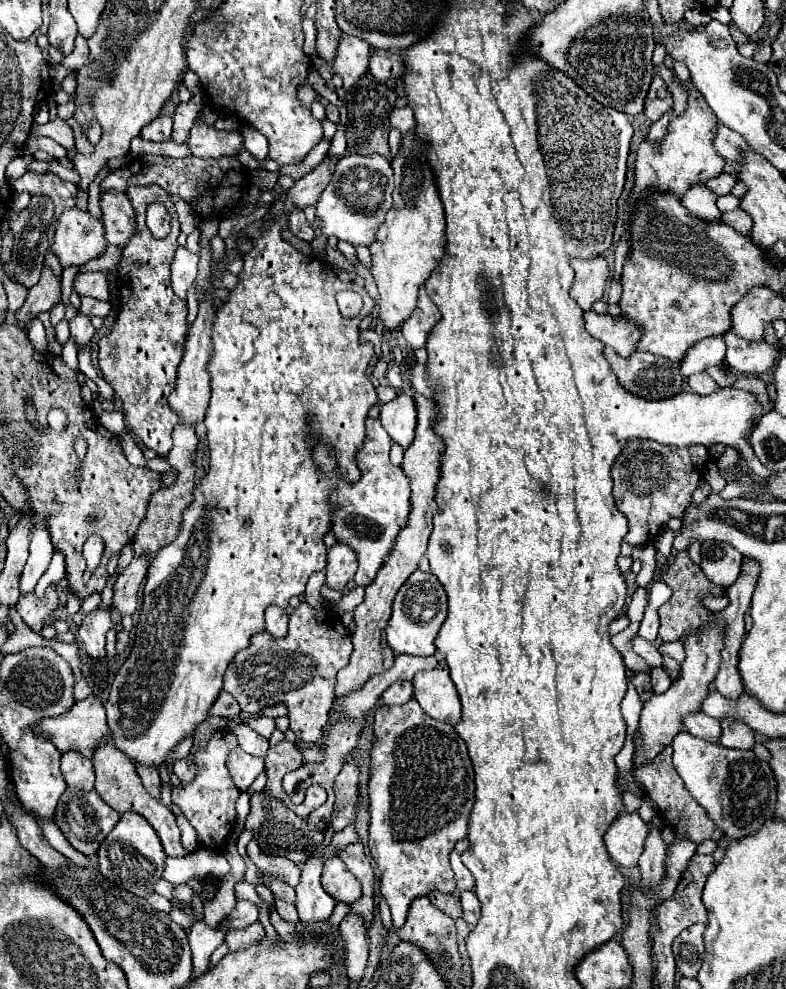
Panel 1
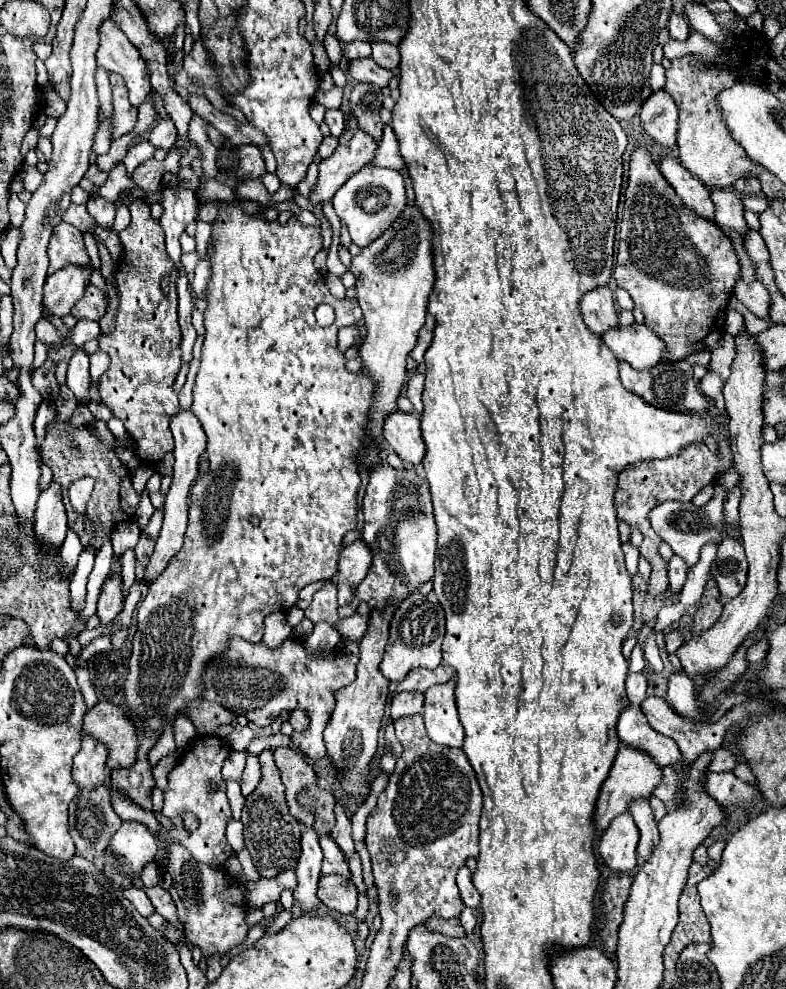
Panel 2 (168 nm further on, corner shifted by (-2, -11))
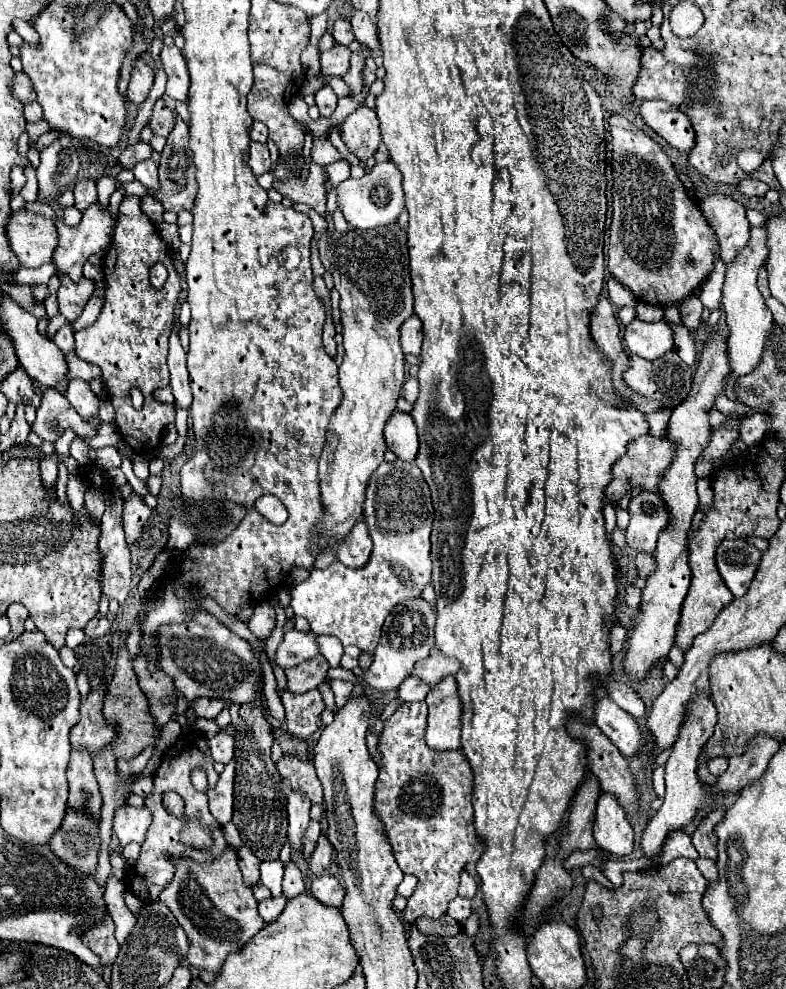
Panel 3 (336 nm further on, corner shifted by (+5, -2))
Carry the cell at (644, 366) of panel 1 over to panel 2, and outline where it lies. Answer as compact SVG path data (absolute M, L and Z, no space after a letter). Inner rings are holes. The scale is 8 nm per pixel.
M695 352L683 360L663 362L663 364L657 364L657 368L647 368L647 370L635 370L627 362L621 362L619 372L621 372L623 386L627 390L631 390L633 394L641 396L651 406L659 406L659 408L671 410L671 412L705 414L709 408L709 400L705 398L705 394L699 392L697 382L693 380L693 364L695 362L709 362L709 360L711 360L709 352Z

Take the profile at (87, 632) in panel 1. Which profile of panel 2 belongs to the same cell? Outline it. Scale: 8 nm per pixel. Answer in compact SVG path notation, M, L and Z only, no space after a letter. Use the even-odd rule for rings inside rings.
M113 556L113 566L109 576L105 578L97 602L97 616L101 618L101 624L111 624L115 616L123 610L123 576L121 576L121 562L117 556Z

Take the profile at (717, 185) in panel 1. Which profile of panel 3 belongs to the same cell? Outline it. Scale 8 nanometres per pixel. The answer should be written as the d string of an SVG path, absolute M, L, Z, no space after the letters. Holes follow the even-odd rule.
M714 193L700 199L700 209L720 239L720 259L730 265L732 259L740 255L740 251L748 245L750 239L746 207L728 195Z

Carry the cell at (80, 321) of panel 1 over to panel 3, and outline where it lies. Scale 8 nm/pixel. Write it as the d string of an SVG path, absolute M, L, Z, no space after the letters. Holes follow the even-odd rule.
M72 379L68 383L68 389L66 389L66 399L70 401L70 405L82 415L82 419L92 419L98 415L98 405L100 405L100 399L92 393L88 381L84 379Z

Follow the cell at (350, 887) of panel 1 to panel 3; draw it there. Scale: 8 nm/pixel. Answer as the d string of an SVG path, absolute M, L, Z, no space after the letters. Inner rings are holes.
M322 873L316 879L312 879L310 891L320 903L332 905L332 907L340 907L342 899L344 899L344 885L328 873Z

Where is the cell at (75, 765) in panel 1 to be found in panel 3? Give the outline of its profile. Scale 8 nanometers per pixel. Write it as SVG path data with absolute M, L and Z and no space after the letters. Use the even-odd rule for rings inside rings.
M94 689L80 705L80 721L70 731L72 749L86 749L92 755L100 755L108 743L116 737L116 731L106 725L102 717L104 689Z

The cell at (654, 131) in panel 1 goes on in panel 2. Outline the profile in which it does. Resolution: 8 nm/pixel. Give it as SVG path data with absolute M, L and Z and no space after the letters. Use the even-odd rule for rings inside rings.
M675 158L661 160L659 170L663 172L665 180L675 188L683 204L693 208L699 216L713 220L713 202L709 198L709 190L695 176L691 176L691 172L687 172Z

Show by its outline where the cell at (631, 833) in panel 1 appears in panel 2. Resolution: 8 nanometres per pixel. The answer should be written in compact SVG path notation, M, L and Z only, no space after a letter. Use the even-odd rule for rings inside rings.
M629 812L611 820L609 828L599 838L599 854L603 862L617 872L631 872L637 864L639 830Z

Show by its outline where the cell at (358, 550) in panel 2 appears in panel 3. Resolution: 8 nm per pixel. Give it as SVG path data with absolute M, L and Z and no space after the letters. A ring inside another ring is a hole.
M358 521L354 529L346 535L346 539L336 547L338 561L352 569L364 567L370 559L370 553L372 553L372 539L368 535L364 521Z

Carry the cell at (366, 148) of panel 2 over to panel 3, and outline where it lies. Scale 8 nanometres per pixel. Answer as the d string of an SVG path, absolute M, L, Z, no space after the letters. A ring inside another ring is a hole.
M364 105L358 107L340 125L340 137L348 151L354 153L362 165L366 165L366 161L376 153L378 145L382 143L376 111Z

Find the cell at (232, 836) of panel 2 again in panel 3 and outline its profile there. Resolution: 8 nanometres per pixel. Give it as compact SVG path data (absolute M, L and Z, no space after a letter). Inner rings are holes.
M228 763L226 769L220 773L220 781L214 787L214 791L208 791L210 797L210 813L212 817L224 825L233 816L234 808L234 773L236 773L236 763Z

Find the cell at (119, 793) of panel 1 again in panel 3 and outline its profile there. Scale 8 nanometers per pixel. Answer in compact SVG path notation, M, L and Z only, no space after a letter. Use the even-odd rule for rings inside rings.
M230 847L218 859L208 863L196 863L186 855L176 857L176 875L158 895L158 901L176 915L186 931L190 943L186 957L196 969L218 973L224 959L242 949L248 939L264 927L264 919L260 919L256 909L258 901L254 899L252 889L242 881L236 851Z

